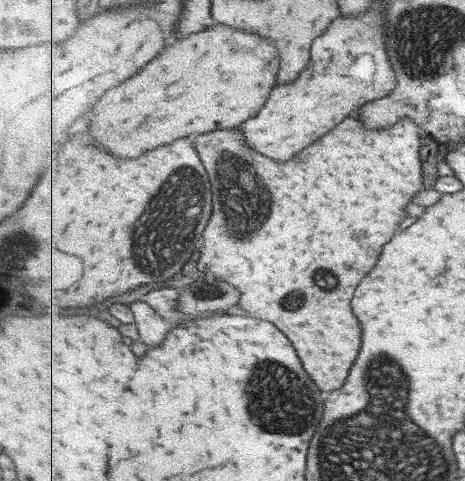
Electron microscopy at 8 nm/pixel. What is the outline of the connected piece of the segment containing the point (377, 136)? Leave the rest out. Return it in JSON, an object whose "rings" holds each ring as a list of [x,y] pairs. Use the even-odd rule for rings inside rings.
{"rings":[[[355,113],[351,116],[353,118],[344,120],[341,126],[333,128],[333,132],[325,134],[317,144],[313,144],[313,148],[305,148],[305,152],[301,152],[301,156],[297,156],[297,160],[289,160],[285,164],[277,164],[277,162],[265,158],[265,154],[255,152],[251,146],[247,146],[247,142],[243,142],[245,136],[239,130],[221,130],[221,132],[203,134],[203,136],[199,136],[199,142],[197,142],[201,160],[203,160],[205,168],[209,168],[209,176],[213,176],[215,212],[213,212],[213,220],[209,222],[209,228],[205,230],[205,244],[203,244],[200,258],[196,262],[196,269],[206,274],[210,282],[219,278],[219,280],[237,286],[241,290],[239,306],[246,310],[247,315],[261,317],[263,320],[273,320],[273,324],[277,324],[281,330],[285,330],[285,336],[289,336],[289,340],[293,340],[293,346],[297,348],[297,354],[301,356],[305,370],[313,376],[315,384],[323,392],[339,390],[349,378],[351,366],[357,360],[357,354],[361,350],[361,324],[353,316],[351,300],[353,300],[355,290],[357,290],[359,282],[363,280],[363,276],[375,268],[375,264],[383,252],[383,244],[387,244],[395,236],[399,224],[405,220],[407,206],[423,190],[423,184],[425,184],[423,164],[421,164],[421,134],[419,134],[419,126],[413,120],[403,120],[401,124],[397,124],[393,128],[371,130],[371,128],[363,127],[363,123]],[[329,276],[337,276],[337,284],[329,284]]]}

